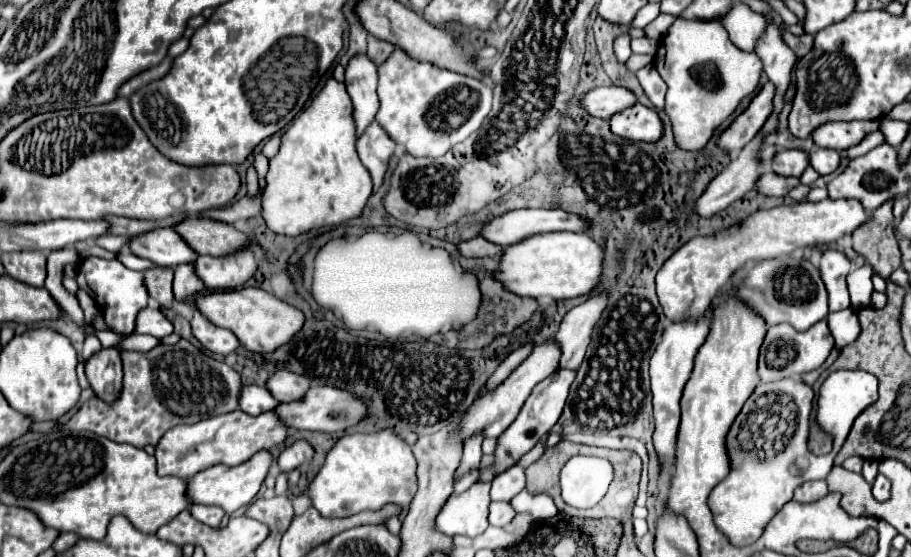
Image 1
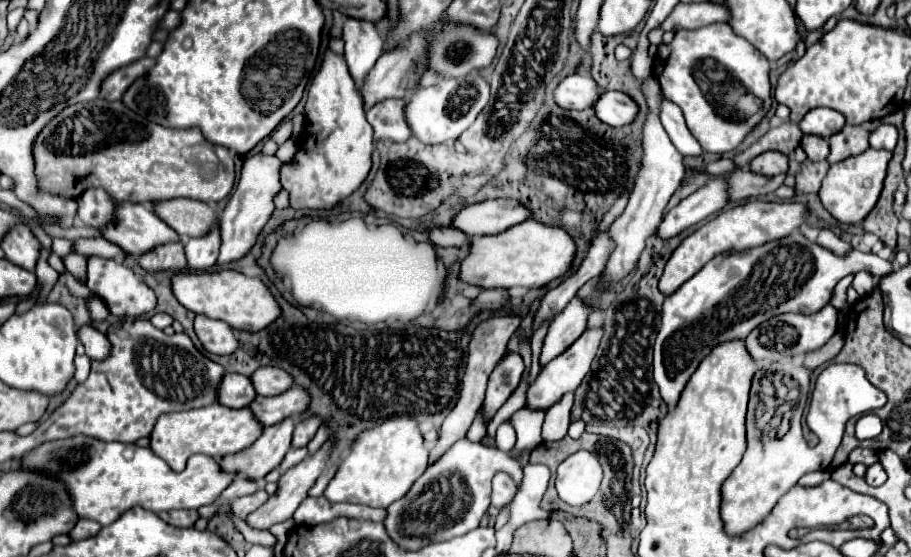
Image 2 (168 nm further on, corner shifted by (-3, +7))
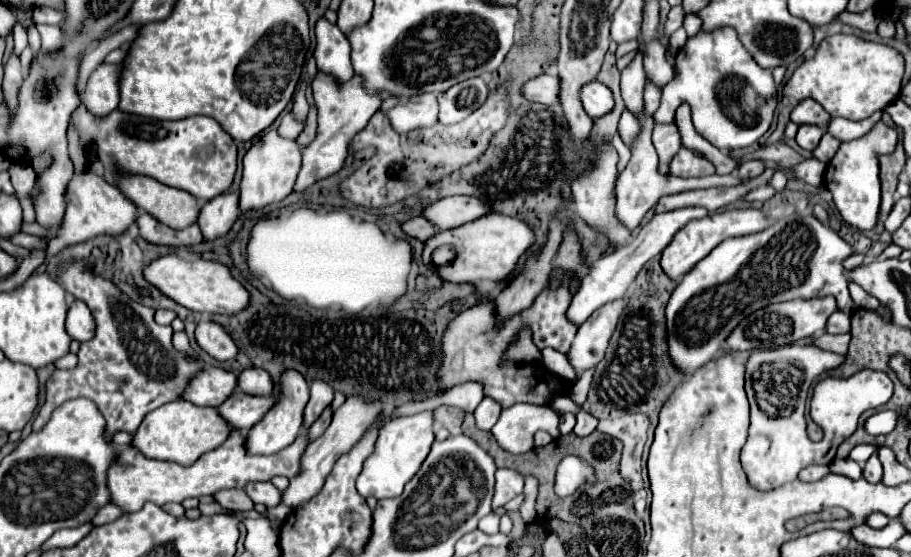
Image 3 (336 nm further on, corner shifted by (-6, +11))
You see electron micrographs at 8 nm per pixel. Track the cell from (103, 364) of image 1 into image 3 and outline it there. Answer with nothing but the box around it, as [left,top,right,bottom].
[66,300,94,342]

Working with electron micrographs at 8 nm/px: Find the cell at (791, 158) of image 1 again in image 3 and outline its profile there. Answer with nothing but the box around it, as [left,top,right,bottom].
[738,160,764,180]

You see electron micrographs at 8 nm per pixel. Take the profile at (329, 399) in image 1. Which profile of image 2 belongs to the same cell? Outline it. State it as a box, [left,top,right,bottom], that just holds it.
[251,384,311,426]

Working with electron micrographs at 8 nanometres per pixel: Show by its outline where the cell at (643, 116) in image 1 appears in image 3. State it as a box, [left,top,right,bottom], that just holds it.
[580,80,614,118]

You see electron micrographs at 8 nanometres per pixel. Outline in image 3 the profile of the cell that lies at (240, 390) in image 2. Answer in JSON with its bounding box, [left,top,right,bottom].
[180,368,236,408]

